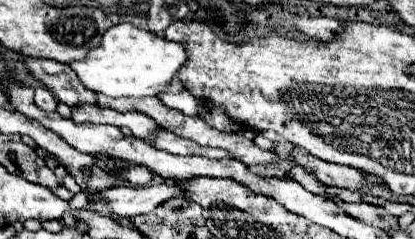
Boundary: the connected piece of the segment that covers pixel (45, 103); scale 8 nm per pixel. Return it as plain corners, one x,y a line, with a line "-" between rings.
35,89
35,103
39,109
45,109
45,111
55,111
55,107
57,107
53,93
47,89

